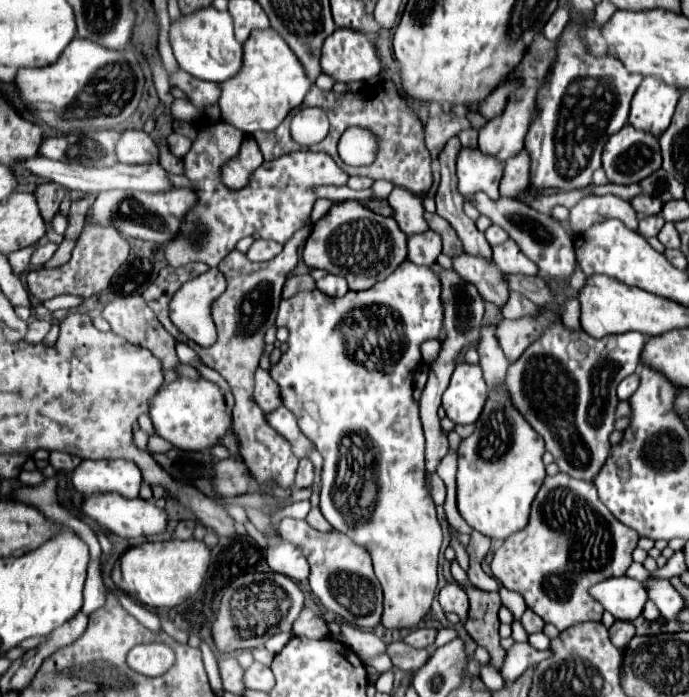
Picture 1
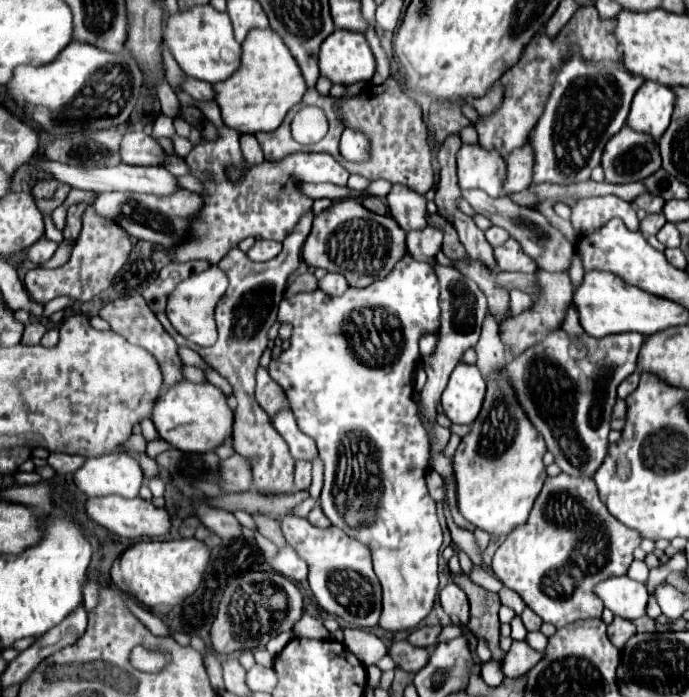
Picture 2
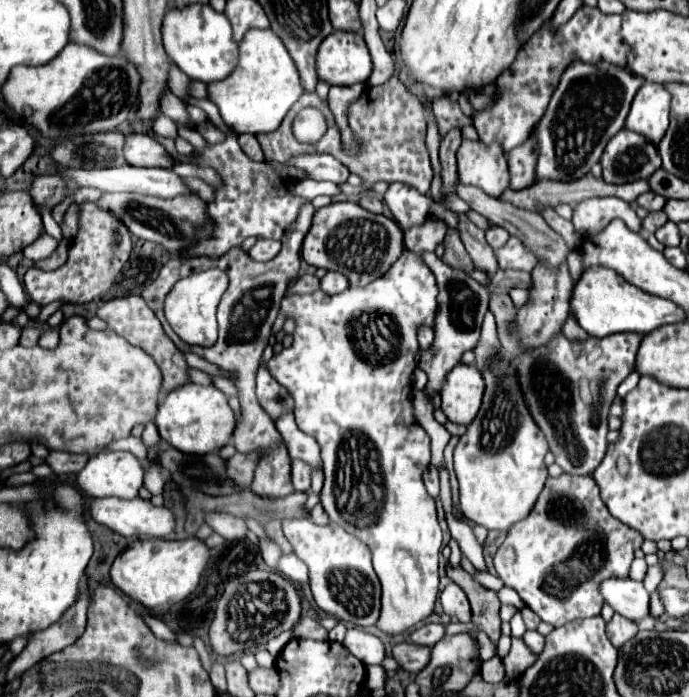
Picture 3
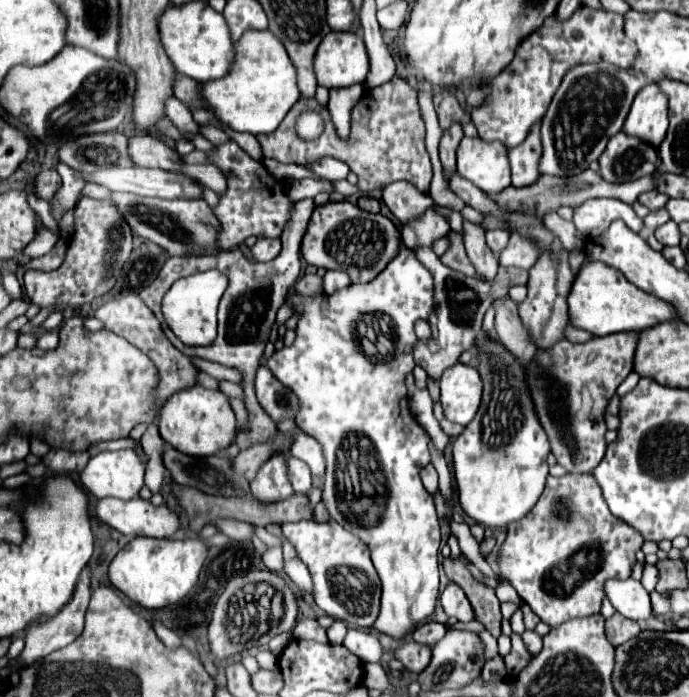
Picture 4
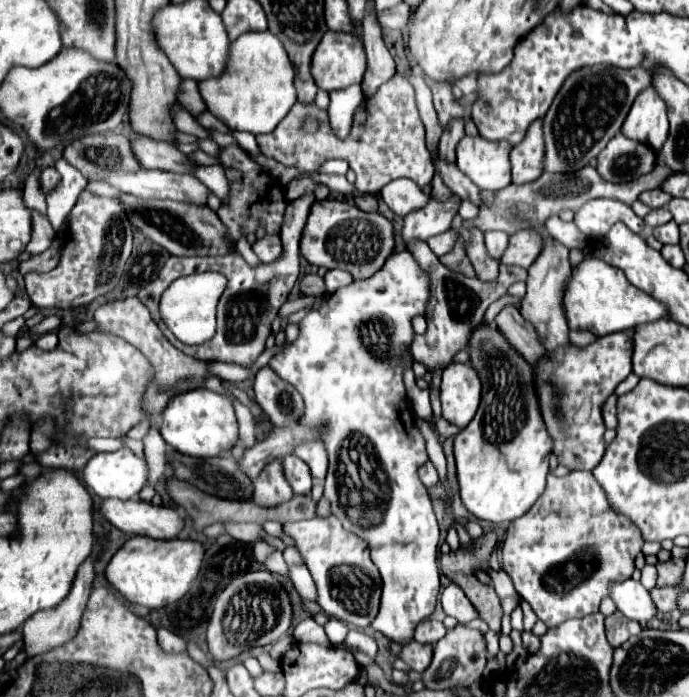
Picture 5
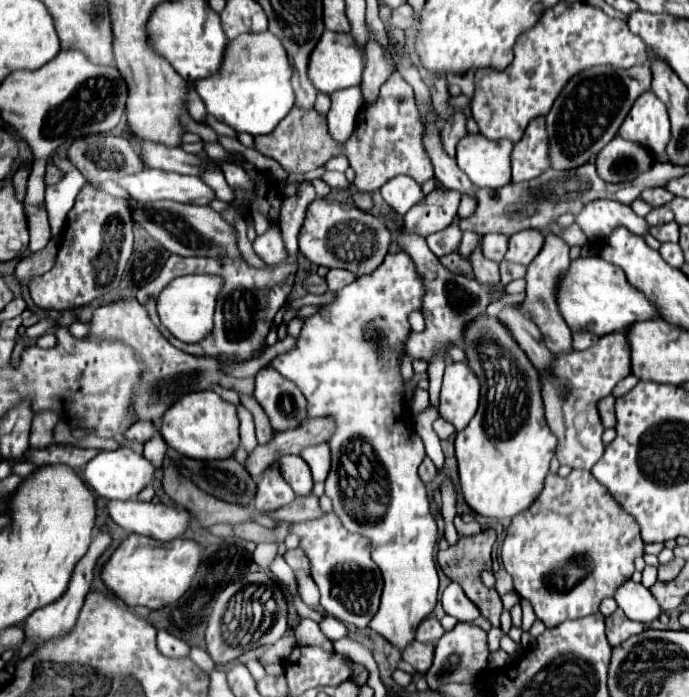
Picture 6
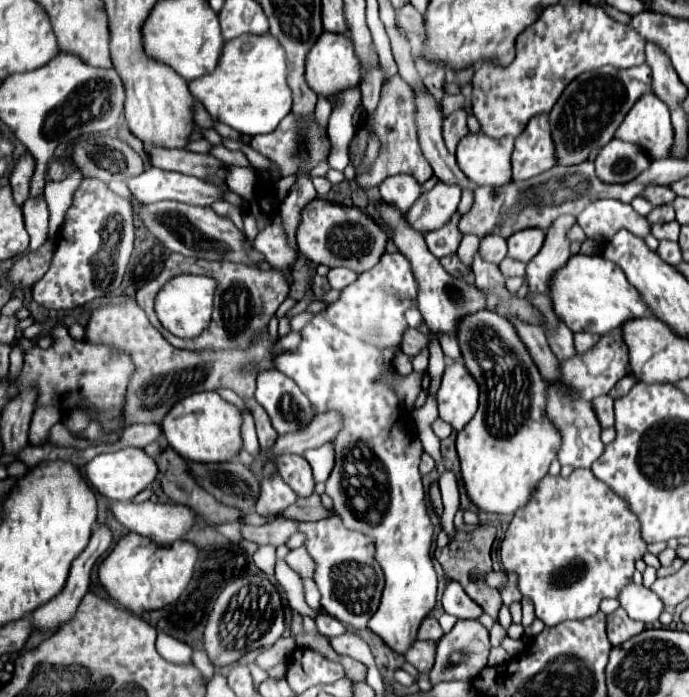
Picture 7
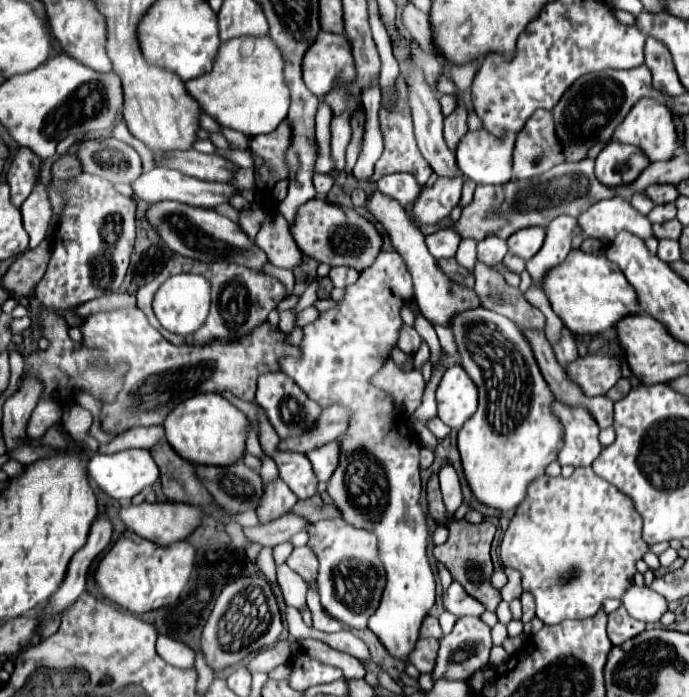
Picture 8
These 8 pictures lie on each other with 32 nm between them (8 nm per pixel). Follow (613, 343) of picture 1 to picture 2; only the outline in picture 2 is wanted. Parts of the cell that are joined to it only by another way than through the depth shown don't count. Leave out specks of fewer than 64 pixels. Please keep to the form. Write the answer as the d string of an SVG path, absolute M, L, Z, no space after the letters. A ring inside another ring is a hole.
M558 328L508 364L508 382L516 394L516 400L534 428L544 436L546 446L554 454L562 472L592 478L602 466L608 454L616 388L624 378L636 372L644 340L646 336L638 332L612 334L602 340L582 334L576 340Z

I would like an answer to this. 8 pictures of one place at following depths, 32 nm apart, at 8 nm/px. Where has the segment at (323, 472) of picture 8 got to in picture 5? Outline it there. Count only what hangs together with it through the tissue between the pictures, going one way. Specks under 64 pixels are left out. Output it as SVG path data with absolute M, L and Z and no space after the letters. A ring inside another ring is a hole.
M304 440L300 446L294 448L294 456L302 458L308 464L314 479L325 479L328 469L328 458L326 458L324 444L312 442L312 440Z

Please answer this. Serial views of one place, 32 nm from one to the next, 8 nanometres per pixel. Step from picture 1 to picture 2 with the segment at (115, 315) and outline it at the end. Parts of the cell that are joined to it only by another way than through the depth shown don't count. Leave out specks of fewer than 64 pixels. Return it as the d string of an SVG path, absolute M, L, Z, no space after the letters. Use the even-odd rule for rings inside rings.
M126 296L126 298L116 298L112 302L108 302L102 310L100 310L100 316L110 324L110 328L124 336L130 344L138 344L142 348L146 348L158 362L160 362L160 368L162 368L162 374L164 374L164 386L172 386L174 382L180 382L182 380L182 362L180 362L180 356L176 352L176 342L174 338L160 326L156 314L152 314L152 310L148 310L148 304L144 302L142 296Z

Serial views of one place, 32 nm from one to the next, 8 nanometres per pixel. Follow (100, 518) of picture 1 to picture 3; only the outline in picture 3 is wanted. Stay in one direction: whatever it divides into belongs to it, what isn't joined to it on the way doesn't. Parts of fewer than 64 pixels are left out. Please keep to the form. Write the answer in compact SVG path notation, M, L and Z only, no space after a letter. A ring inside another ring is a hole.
M94 498L90 500L90 516L98 522L108 526L110 530L114 530L120 536L136 536L136 538L164 538L168 534L172 534L174 530L174 516L168 508L156 508L150 500L142 500L132 498L132 500L122 500L122 498Z

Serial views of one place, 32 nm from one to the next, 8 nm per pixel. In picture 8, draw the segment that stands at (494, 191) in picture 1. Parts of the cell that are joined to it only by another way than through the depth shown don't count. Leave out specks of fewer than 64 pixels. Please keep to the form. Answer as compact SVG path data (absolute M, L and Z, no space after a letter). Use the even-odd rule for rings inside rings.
M486 130L468 132L456 148L458 168L476 184L506 184L512 180L514 140L514 134L496 138Z

